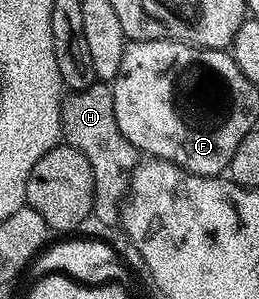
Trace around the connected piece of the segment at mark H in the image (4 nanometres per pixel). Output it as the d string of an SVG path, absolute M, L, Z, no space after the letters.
M96 80L89 88L68 93L64 97L61 108L61 128L63 129L62 141L68 146L77 148L77 152L81 152L81 156L85 156L85 160L89 160L89 168L93 168L94 221L104 222L107 226L111 226L115 222L116 225L120 221L121 207L131 184L131 173L139 165L141 154L133 144L129 144L129 140L125 140L121 128L117 128L117 116L113 112L113 96L110 85Z

